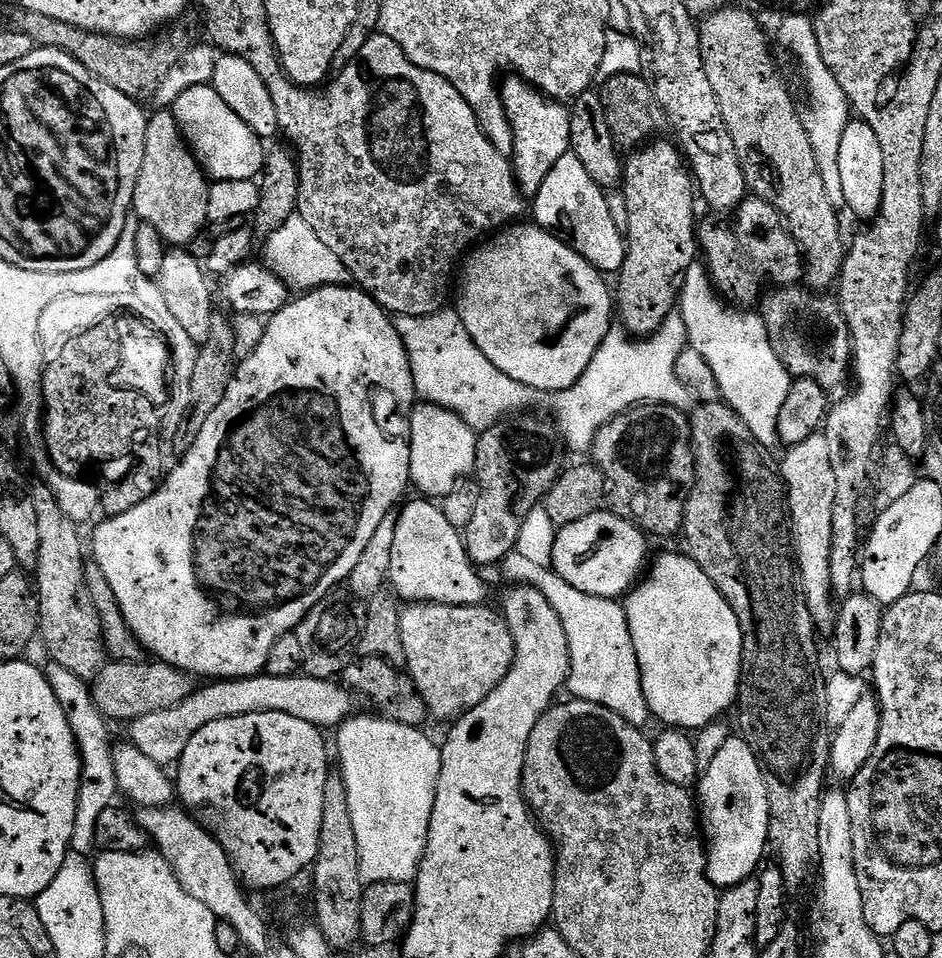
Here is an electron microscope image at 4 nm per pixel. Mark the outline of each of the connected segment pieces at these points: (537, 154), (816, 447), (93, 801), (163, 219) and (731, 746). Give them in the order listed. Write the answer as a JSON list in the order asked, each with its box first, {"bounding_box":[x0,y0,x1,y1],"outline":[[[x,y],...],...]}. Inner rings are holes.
[{"bounding_box":[499,75,572,198],"outline":[[[509,75],[509,80],[499,85],[500,101],[506,110],[506,118],[512,127],[514,150],[510,157],[512,170],[516,173],[516,184],[521,196],[535,198],[538,190],[542,190],[542,182],[546,182],[546,174],[554,170],[554,162],[565,156],[572,147],[570,138],[571,111],[563,103],[550,96],[545,96],[538,88],[532,87],[519,76]]]},{"bounding_box":[780,434,837,633],"outline":[[[813,434],[805,441],[789,447],[782,456],[780,475],[784,477],[784,486],[788,497],[788,515],[792,526],[792,542],[796,549],[796,562],[800,570],[800,586],[808,600],[808,609],[812,621],[821,633],[833,631],[837,605],[834,603],[832,579],[830,578],[830,550],[832,549],[832,527],[834,526],[834,498],[836,497],[836,479],[834,466],[830,462],[830,445],[823,434]]]},{"bounding_box":[46,663,117,857],"outline":[[[49,663],[46,675],[54,690],[54,698],[62,706],[66,714],[66,722],[70,722],[70,730],[76,739],[80,751],[80,785],[78,786],[78,810],[74,810],[74,834],[71,851],[91,857],[92,848],[97,847],[96,831],[102,818],[102,810],[113,807],[117,803],[116,779],[114,778],[114,758],[112,757],[113,737],[108,737],[109,721],[98,710],[92,697],[92,689],[83,680],[72,676],[62,666]]]},{"bounding_box":[132,110,209,246],"outline":[[[171,110],[151,113],[146,126],[142,170],[134,190],[132,206],[145,225],[158,230],[168,246],[188,246],[208,224],[209,177],[185,142]]]},{"bounding_box":[698,738,770,890],"outline":[[[730,738],[726,742],[726,746],[722,746],[722,750],[718,750],[718,754],[714,757],[714,762],[710,762],[710,770],[706,770],[698,780],[698,789],[700,788],[700,796],[698,792],[698,816],[702,821],[702,835],[704,837],[704,842],[706,845],[706,851],[708,853],[708,877],[710,878],[710,882],[713,886],[717,888],[717,890],[727,890],[729,888],[733,888],[734,886],[738,886],[743,882],[743,880],[753,879],[757,875],[758,869],[761,867],[762,861],[760,859],[763,858],[764,852],[766,856],[766,849],[769,847],[768,843],[768,827],[770,826],[770,806],[768,805],[768,795],[766,794],[766,782],[764,781],[764,772],[760,769],[760,763],[758,762],[758,758],[754,754],[754,750],[750,750],[750,746],[746,743],[746,741],[742,738]]]}]

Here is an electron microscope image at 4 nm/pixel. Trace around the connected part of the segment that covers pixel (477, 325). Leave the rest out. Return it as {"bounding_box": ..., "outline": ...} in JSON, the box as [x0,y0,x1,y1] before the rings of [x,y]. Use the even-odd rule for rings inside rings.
{"bounding_box":[454,222,614,392],"outline":[[[520,222],[515,226],[509,226],[497,231],[491,238],[485,239],[483,243],[473,247],[467,253],[466,259],[463,261],[463,264],[465,263],[464,269],[462,269],[462,264],[458,272],[460,289],[457,292],[455,289],[454,292],[454,310],[462,318],[462,326],[466,326],[470,338],[478,346],[478,350],[482,350],[482,354],[486,354],[486,358],[490,358],[490,362],[494,362],[494,366],[498,366],[498,370],[502,370],[502,374],[514,378],[514,382],[522,382],[539,392],[561,392],[570,386],[574,386],[574,382],[578,382],[578,378],[582,378],[582,374],[586,370],[586,366],[590,366],[598,346],[602,346],[602,342],[608,336],[608,333],[613,331],[614,296],[610,291],[609,285],[608,288],[604,285],[605,277],[600,271],[590,262],[586,262],[586,258],[579,256],[569,244],[564,243],[559,236],[547,232],[535,223],[524,223]]]}

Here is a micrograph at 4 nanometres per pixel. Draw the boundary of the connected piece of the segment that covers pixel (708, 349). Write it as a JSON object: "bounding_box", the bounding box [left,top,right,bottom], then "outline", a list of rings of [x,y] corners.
{"bounding_box":[678,267,794,450],"outline":[[[703,267],[689,268],[678,301],[678,314],[684,319],[688,335],[687,347],[695,350],[710,366],[719,399],[742,417],[762,446],[776,450],[782,444],[778,418],[794,377],[782,366],[778,354],[774,354],[762,317],[755,313],[743,316],[740,312],[743,311],[729,306],[717,295]]]}

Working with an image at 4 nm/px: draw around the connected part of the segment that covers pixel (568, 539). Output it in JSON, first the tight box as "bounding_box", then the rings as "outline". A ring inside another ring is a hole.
{"bounding_box":[552,510,649,601],"outline":[[[601,510],[557,531],[552,568],[582,594],[619,601],[641,579],[649,559],[648,543],[649,537],[631,520],[624,520],[611,510]]]}

